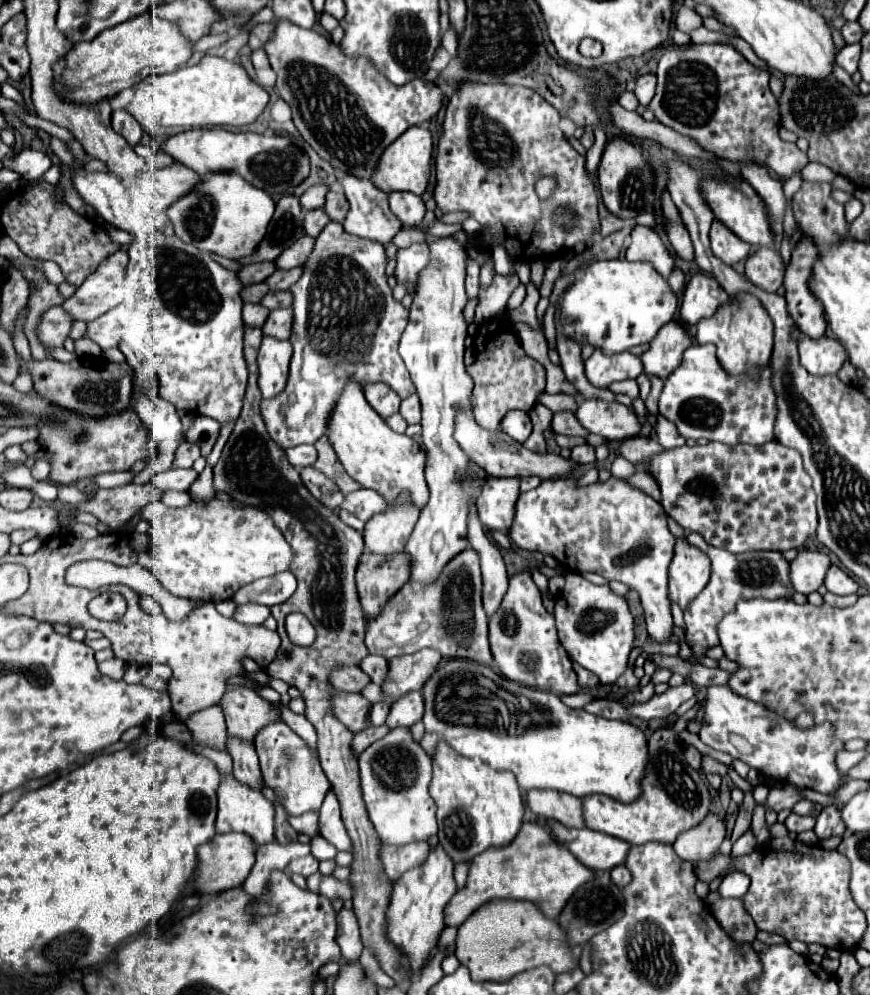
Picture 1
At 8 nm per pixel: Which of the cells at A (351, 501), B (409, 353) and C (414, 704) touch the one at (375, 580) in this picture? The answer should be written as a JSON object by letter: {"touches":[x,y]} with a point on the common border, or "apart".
{"A":"apart","B":{"touches":[409,564]},"C":"apart"}

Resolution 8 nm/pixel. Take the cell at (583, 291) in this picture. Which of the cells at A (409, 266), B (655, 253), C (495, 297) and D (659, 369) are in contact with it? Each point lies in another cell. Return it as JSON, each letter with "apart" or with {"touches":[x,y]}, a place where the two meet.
{"A":"apart","B":{"touches":[647,262]},"C":"apart","D":{"touches":[661,327]}}

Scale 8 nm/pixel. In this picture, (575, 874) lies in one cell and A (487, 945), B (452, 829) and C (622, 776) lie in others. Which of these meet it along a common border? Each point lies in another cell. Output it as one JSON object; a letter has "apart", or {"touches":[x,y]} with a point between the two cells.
{"A":{"touches":[508,898]},"B":{"touches":[497,846]},"C":"apart"}

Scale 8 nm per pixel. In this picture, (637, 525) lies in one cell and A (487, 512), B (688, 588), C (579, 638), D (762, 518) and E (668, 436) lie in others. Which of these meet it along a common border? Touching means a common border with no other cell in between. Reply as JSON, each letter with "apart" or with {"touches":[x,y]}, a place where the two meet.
{"A":{"touches":[513,512]},"B":{"touches":[667,570]},"C":{"touches":[572,571]},"D":{"touches":[663,508]},"E":"apart"}

